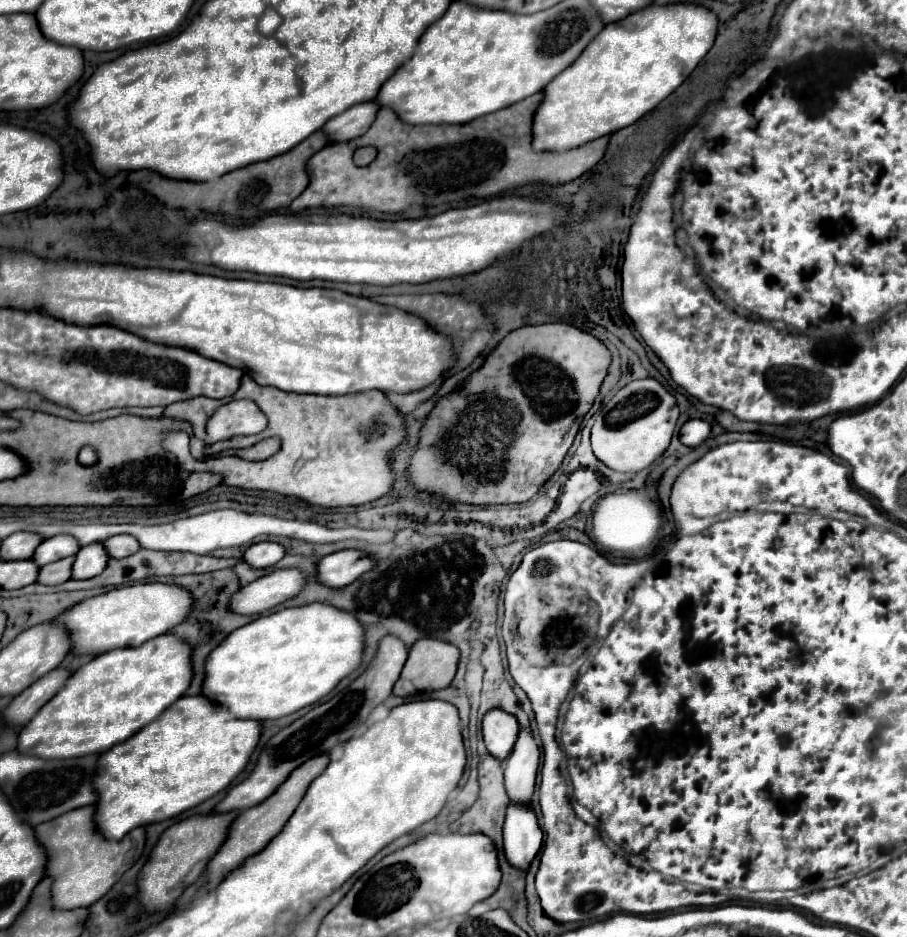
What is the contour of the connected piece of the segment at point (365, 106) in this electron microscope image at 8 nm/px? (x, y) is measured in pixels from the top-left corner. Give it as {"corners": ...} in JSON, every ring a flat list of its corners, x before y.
{"corners":[[377,100,355,104,353,108,345,110,343,114,331,118,325,124,323,130,329,134,329,140,331,142,347,142,347,140,353,140,357,136,363,136,371,128,371,124,377,118,379,108,381,106,379,106]]}

